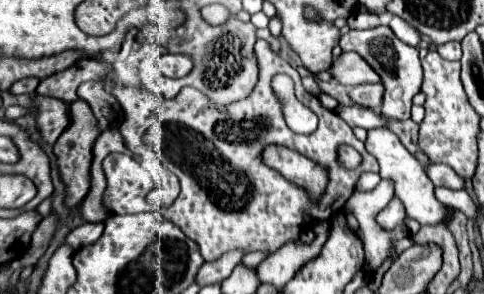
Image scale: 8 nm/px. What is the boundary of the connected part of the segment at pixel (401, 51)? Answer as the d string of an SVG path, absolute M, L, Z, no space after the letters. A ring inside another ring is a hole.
M383 24L375 26L375 28L367 28L367 30L349 30L341 38L339 46L343 52L355 50L357 54L361 54L381 76L381 82L385 86L385 100L381 106L383 116L395 118L395 120L409 120L411 118L411 100L419 92L421 80L423 80L419 50L407 46L405 42L399 42L399 38L395 38L393 30Z

